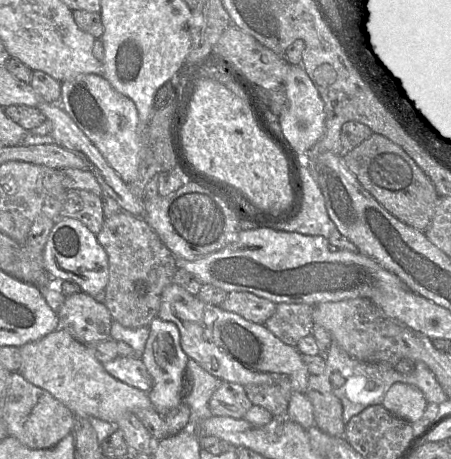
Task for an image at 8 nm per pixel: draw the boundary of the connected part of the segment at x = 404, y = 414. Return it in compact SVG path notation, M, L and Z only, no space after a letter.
M398 382L389 388L381 404L393 415L413 424L422 417L428 402L418 387Z

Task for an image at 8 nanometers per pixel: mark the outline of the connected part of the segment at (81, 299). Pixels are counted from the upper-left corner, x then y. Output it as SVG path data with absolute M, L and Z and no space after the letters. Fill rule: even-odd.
M84 292L66 296L57 316L59 328L84 344L111 339L112 318L107 307Z

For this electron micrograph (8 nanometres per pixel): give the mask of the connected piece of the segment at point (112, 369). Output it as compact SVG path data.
M118 356L112 361L102 363L105 370L116 379L149 392L153 386L153 378L145 364L138 357Z

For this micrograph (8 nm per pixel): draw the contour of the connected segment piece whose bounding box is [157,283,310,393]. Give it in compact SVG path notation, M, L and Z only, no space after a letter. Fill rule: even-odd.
M175 283L163 290L157 317L173 322L179 330L185 354L221 381L243 387L248 384L279 385L303 393L307 388L310 374L301 353L296 347L283 343L265 325L207 304Z

